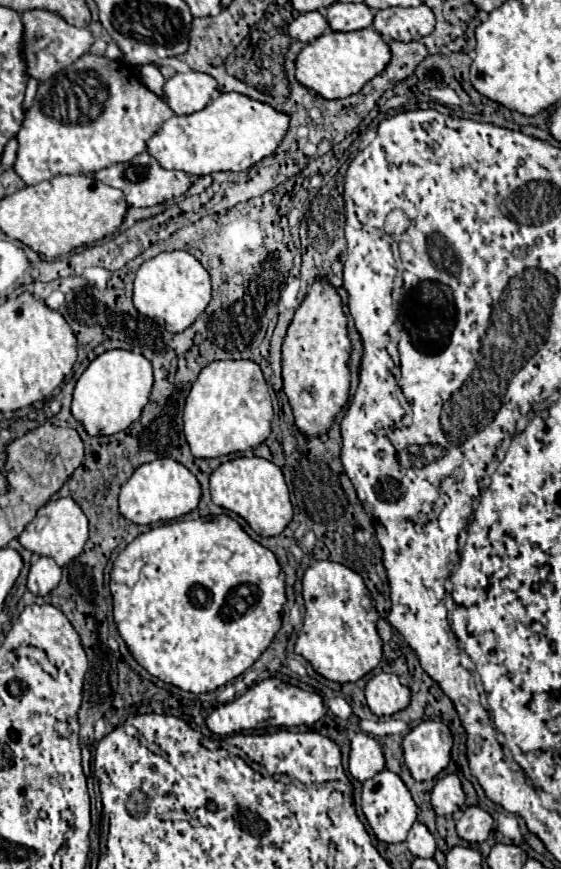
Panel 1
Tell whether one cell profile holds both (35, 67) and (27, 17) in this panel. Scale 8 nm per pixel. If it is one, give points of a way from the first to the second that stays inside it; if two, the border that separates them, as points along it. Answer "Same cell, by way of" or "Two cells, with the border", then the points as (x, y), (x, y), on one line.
Same cell, by way of (29, 43)

